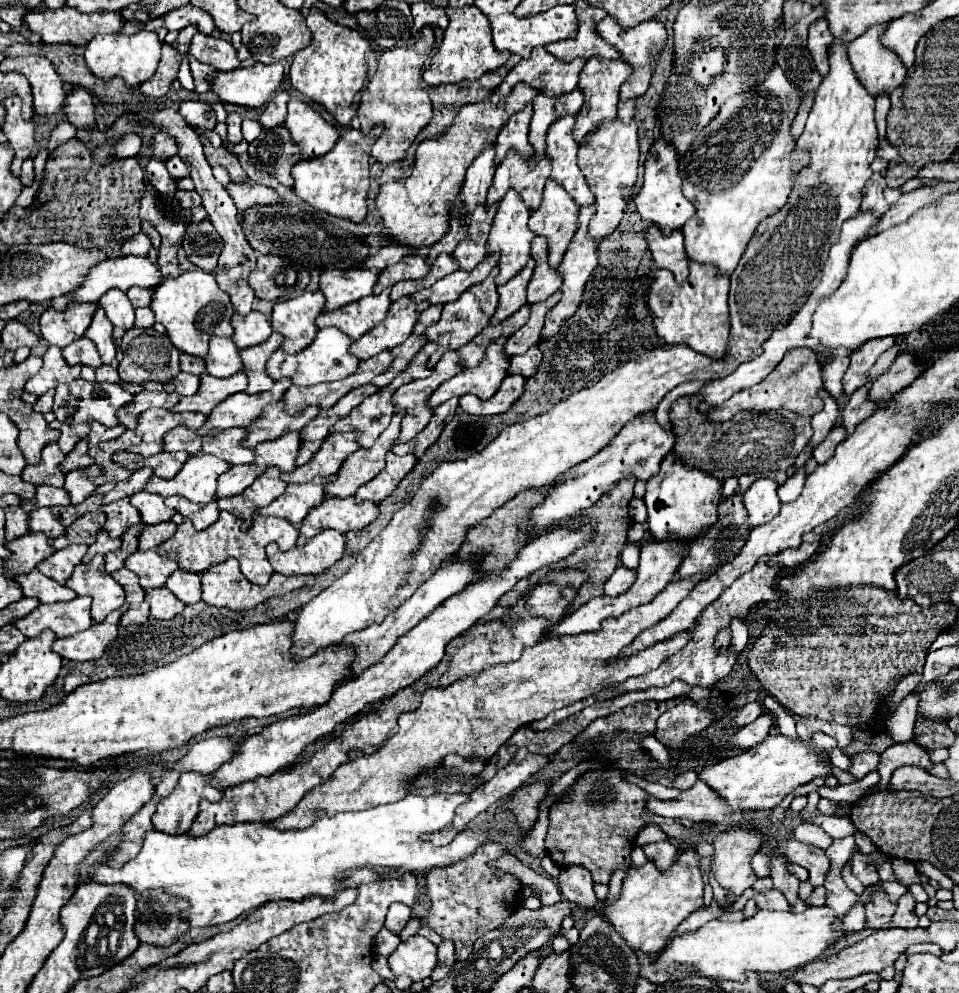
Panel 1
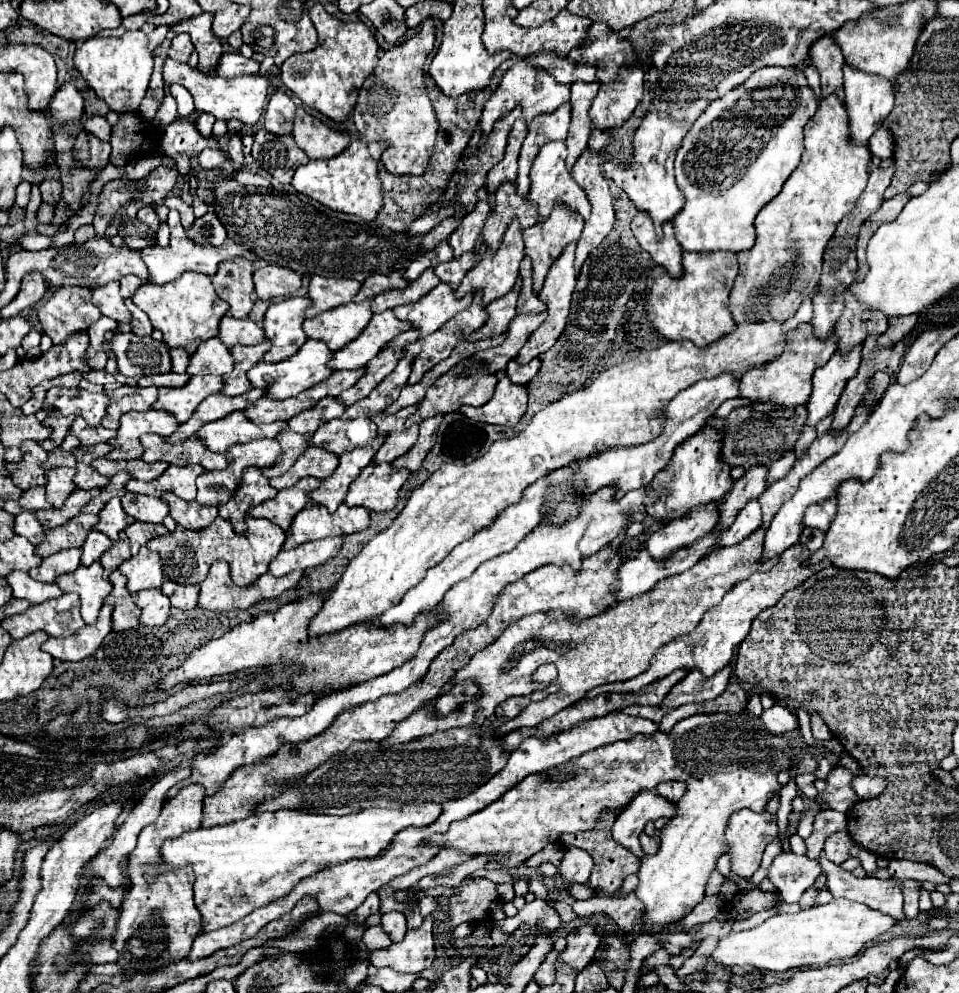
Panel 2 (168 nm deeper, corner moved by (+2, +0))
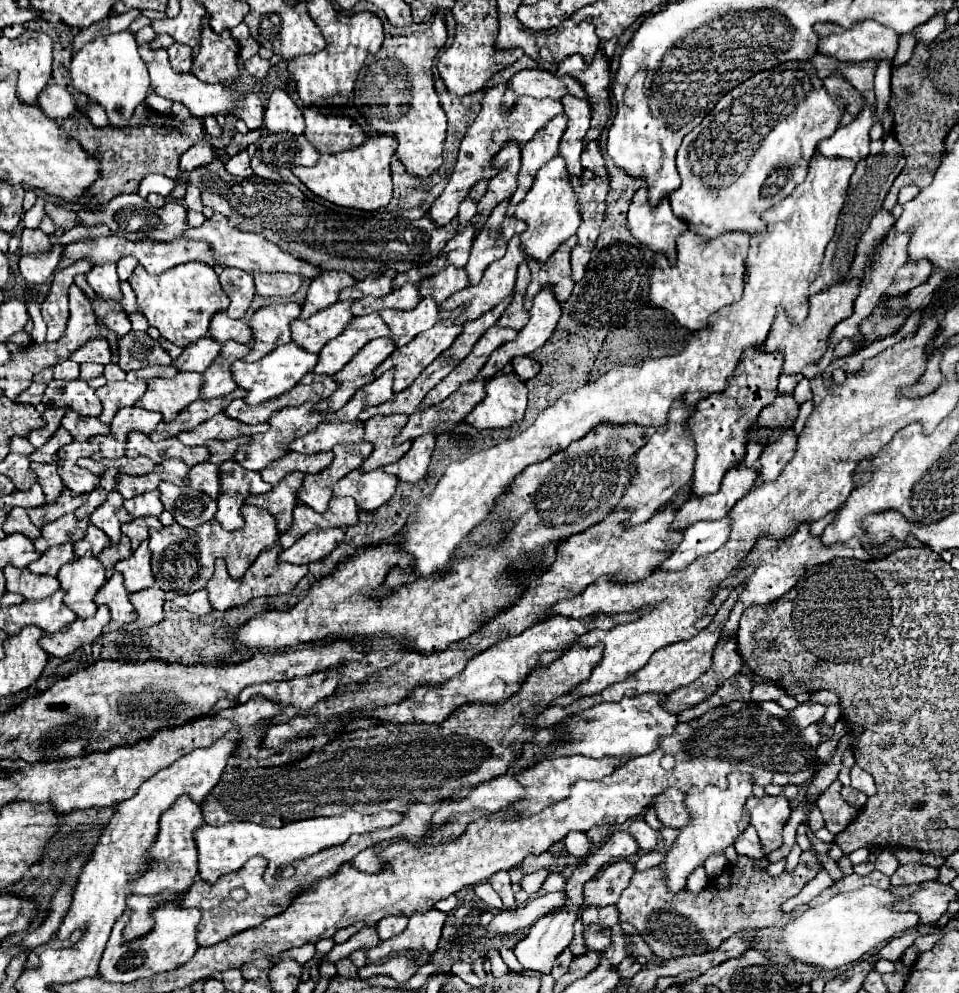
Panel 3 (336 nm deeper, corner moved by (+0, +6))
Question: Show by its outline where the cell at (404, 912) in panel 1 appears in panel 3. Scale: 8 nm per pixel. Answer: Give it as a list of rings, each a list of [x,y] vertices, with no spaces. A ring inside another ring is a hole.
[[[387,916],[377,924],[377,932],[381,940],[389,940],[401,934],[405,928],[407,928],[407,916]]]

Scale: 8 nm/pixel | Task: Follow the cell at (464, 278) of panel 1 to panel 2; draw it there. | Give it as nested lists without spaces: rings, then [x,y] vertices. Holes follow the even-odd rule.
[[[441,282],[427,296],[423,296],[421,302],[397,306],[397,308],[393,308],[393,314],[403,322],[411,322],[411,326],[421,332],[419,338],[423,338],[423,336],[439,330],[457,312],[467,310],[471,300],[473,300],[473,294],[457,300],[455,292],[449,290],[449,284]]]

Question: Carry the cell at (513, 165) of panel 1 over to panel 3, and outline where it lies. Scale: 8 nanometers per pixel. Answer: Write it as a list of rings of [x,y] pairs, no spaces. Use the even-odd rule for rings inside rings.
[[[509,198],[493,208],[489,220],[485,222],[485,226],[481,228],[471,246],[471,258],[465,266],[469,274],[469,284],[477,284],[485,268],[505,254],[507,242],[511,240],[513,234],[521,234],[523,230],[527,230],[527,224],[523,220],[507,216],[507,206]]]

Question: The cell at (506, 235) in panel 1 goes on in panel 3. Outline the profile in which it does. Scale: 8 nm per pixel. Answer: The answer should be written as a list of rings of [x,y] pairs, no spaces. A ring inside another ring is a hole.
[[[513,236],[507,244],[507,252],[501,260],[495,260],[483,274],[481,282],[475,284],[475,286],[467,286],[463,288],[463,292],[455,292],[453,296],[449,296],[445,302],[439,304],[439,308],[443,310],[455,310],[457,306],[465,306],[465,310],[459,314],[463,316],[463,320],[473,320],[473,318],[479,318],[481,314],[485,314],[487,310],[491,310],[493,306],[497,306],[503,298],[507,298],[513,288],[515,288],[515,276],[517,276],[517,266],[525,260],[525,254],[523,254],[523,248],[521,248],[521,242],[519,242],[519,236]]]

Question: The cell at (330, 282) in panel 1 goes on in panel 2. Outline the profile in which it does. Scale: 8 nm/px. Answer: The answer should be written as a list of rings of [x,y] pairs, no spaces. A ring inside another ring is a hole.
[[[313,276],[309,284],[309,300],[311,306],[307,310],[307,318],[317,316],[319,312],[337,308],[341,304],[347,304],[353,300],[353,296],[359,292],[361,284],[357,280],[337,280],[337,278],[323,278]]]

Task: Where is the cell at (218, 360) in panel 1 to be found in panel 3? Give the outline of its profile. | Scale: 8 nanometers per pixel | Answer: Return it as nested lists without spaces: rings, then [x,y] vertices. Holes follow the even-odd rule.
[[[205,336],[203,340],[189,344],[173,364],[183,372],[205,372],[219,354],[221,354],[221,344],[211,336]]]

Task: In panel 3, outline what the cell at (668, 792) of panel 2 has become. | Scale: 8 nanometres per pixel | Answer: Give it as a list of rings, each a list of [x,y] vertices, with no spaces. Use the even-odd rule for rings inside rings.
[[[667,788],[653,800],[653,808],[657,812],[657,818],[665,826],[675,826],[679,829],[679,824],[687,822],[687,814],[683,808],[683,792],[679,788]]]

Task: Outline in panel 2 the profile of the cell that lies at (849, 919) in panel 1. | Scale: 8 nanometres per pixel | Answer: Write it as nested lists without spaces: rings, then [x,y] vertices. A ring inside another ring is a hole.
[[[841,898],[823,906],[813,906],[811,910],[801,910],[797,914],[775,914],[753,930],[729,934],[719,942],[719,948],[713,952],[713,960],[725,966],[751,964],[771,972],[785,972],[801,966],[825,966],[853,958],[895,924],[897,920],[887,914]]]

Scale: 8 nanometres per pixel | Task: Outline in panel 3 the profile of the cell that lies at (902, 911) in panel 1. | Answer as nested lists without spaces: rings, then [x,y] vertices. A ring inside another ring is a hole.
[[[903,864],[891,876],[891,884],[921,884],[937,878],[937,868],[925,864]]]

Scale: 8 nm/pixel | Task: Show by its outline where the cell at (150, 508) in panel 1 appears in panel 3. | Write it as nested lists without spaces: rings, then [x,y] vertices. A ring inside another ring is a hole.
[[[151,490],[151,492],[145,492],[145,494],[139,494],[135,498],[129,498],[125,500],[125,508],[127,512],[133,516],[133,518],[139,518],[139,516],[159,516],[165,508],[163,508],[163,502],[161,502],[161,492],[159,490]]]

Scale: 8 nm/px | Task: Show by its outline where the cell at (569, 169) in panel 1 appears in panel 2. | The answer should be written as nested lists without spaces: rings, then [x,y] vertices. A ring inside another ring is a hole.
[[[549,142],[549,144],[545,144],[539,150],[539,156],[533,162],[533,168],[531,168],[531,190],[529,190],[527,198],[529,198],[529,202],[537,204],[537,212],[539,212],[539,220],[537,222],[543,222],[551,214],[551,208],[555,204],[565,204],[567,208],[575,210],[583,220],[589,218],[589,212],[591,212],[589,200],[585,196],[585,192],[571,178],[567,166],[565,166],[565,156],[567,156],[565,142]]]

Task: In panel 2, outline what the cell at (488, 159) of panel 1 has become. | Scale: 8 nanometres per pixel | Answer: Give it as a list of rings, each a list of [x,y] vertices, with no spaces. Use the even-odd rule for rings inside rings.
[[[485,188],[479,190],[477,196],[479,196],[479,202],[477,202],[475,210],[469,212],[467,218],[461,220],[459,228],[457,228],[457,230],[449,236],[449,240],[447,240],[449,246],[455,250],[455,258],[459,258],[459,256],[463,256],[465,252],[471,252],[471,250],[473,250],[475,240],[477,240],[477,236],[481,234],[481,228],[483,228],[483,224],[485,224],[485,218],[489,216],[489,210],[491,210],[491,208],[489,208],[489,204],[487,204],[487,192],[485,192]]]

